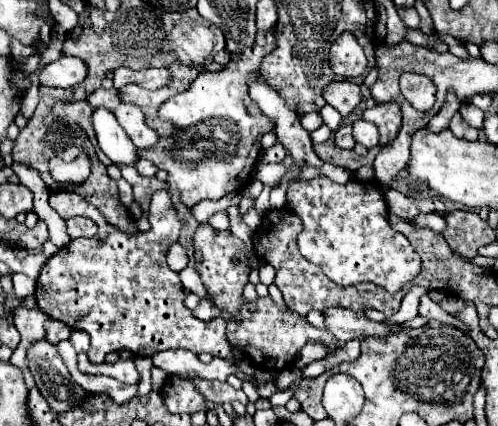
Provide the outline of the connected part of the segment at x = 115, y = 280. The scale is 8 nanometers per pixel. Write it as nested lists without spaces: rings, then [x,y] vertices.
[[[156,191],[150,203],[150,219],[154,225],[148,233],[124,233],[118,227],[112,227],[106,217],[88,201],[84,201],[76,193],[58,193],[50,197],[50,205],[56,209],[64,220],[75,216],[87,217],[98,225],[98,235],[92,239],[74,239],[66,247],[62,247],[54,257],[46,261],[40,271],[36,283],[36,303],[38,307],[56,321],[70,325],[72,329],[82,329],[90,335],[92,345],[88,349],[90,363],[104,363],[104,357],[112,351],[128,349],[134,355],[150,357],[158,351],[166,349],[188,349],[192,353],[210,353],[216,357],[234,357],[232,345],[226,341],[224,327],[226,321],[222,317],[204,323],[192,315],[190,309],[184,307],[184,293],[178,273],[174,273],[166,263],[166,249],[172,241],[178,241],[182,221],[174,209],[172,197],[168,191]]]

